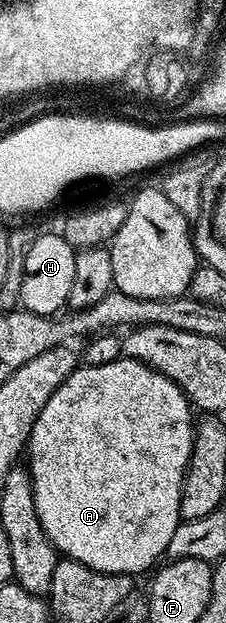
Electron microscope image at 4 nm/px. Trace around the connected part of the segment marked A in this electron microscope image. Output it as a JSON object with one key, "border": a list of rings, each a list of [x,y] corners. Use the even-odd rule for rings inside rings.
{"border":[[[121,357],[110,361],[110,365],[97,367],[80,365],[70,373],[70,377],[62,381],[60,388],[50,397],[50,401],[46,401],[42,413],[38,413],[34,421],[26,448],[26,460],[28,459],[26,470],[32,476],[34,507],[38,509],[38,519],[42,521],[42,529],[63,558],[73,559],[102,573],[133,577],[139,577],[143,571],[151,572],[161,562],[162,556],[170,545],[170,537],[174,537],[174,529],[178,529],[178,525],[182,522],[180,498],[184,492],[184,476],[188,474],[188,468],[192,462],[194,434],[192,413],[194,414],[194,407],[178,384],[170,377],[164,376],[162,372],[156,371],[145,363],[140,363],[137,359]]]}

